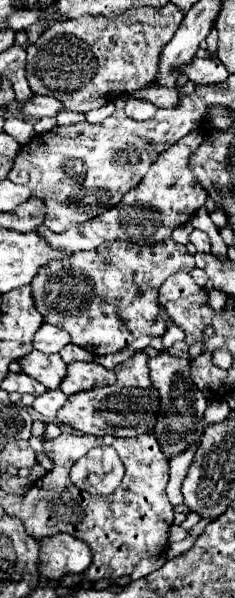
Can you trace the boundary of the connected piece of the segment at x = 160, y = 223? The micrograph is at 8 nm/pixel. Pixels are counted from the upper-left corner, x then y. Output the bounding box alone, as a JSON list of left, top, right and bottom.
[36,130,208,254]

